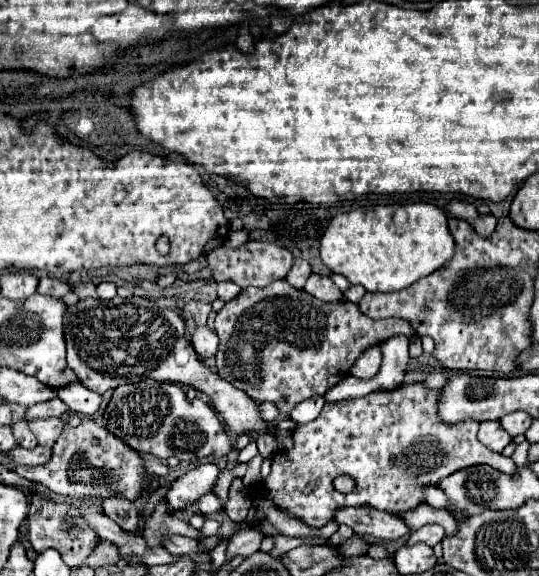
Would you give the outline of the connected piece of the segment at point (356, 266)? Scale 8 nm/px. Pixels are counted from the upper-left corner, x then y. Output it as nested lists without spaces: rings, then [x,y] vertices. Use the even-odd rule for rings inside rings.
[[[432,204],[362,206],[330,220],[322,240],[320,258],[332,270],[370,292],[394,292],[408,288],[422,276],[442,268],[454,254],[444,212]]]

